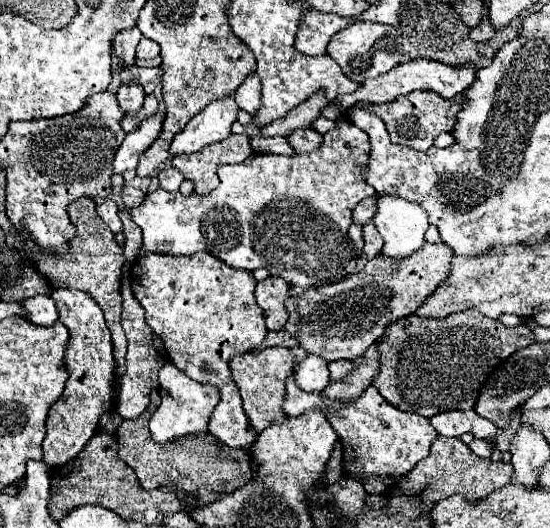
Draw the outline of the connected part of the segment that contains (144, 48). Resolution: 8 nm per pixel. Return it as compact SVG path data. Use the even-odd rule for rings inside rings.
M142 38L138 48L136 48L136 58L138 60L152 60L160 54L160 46L148 38Z

